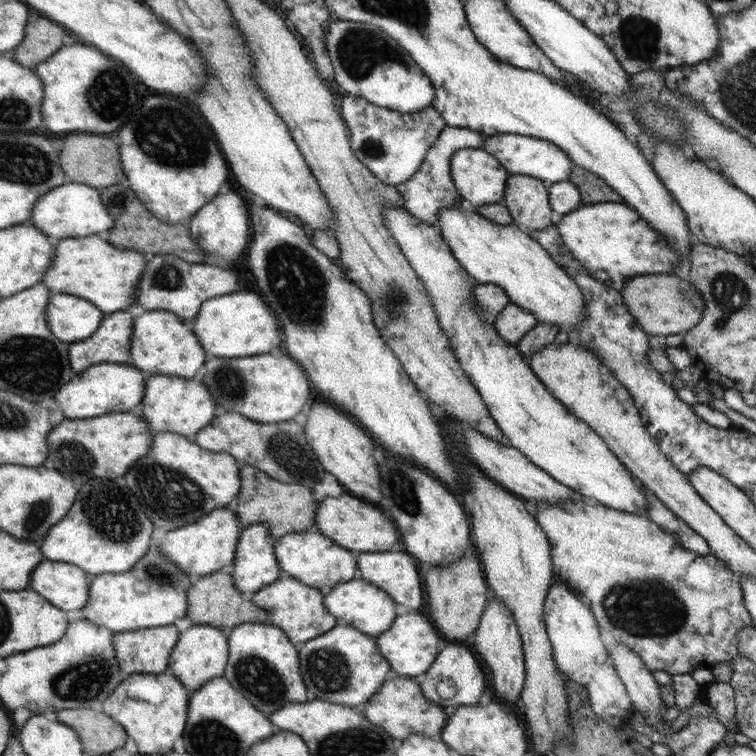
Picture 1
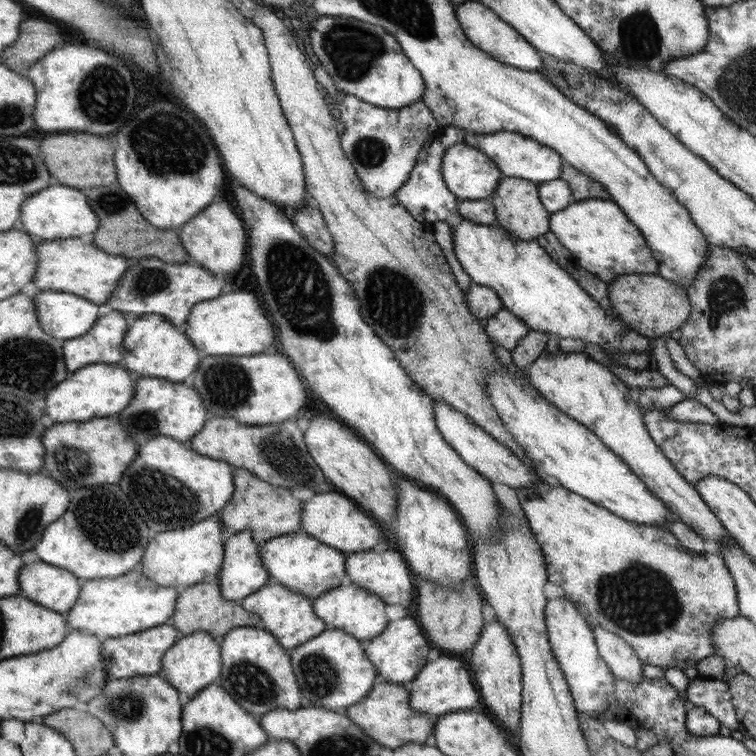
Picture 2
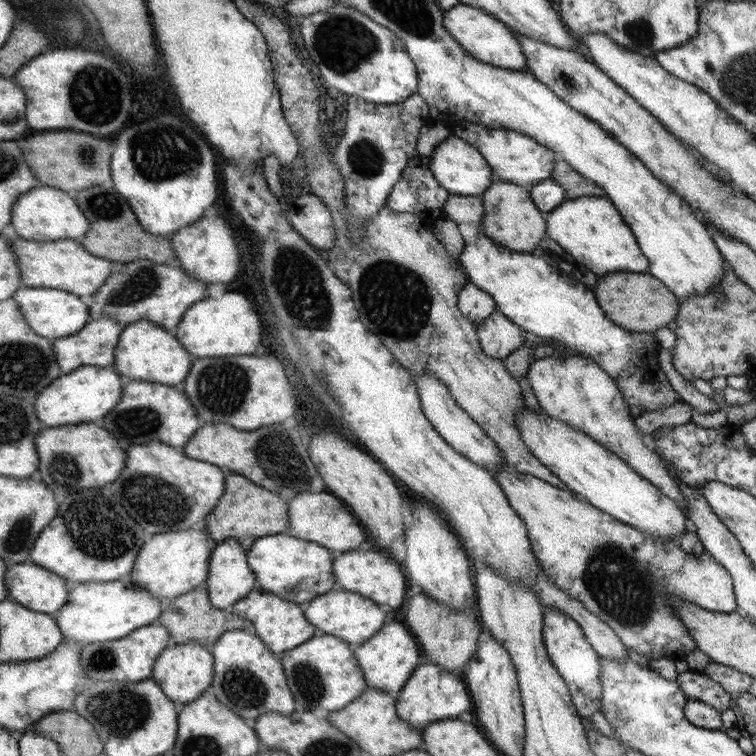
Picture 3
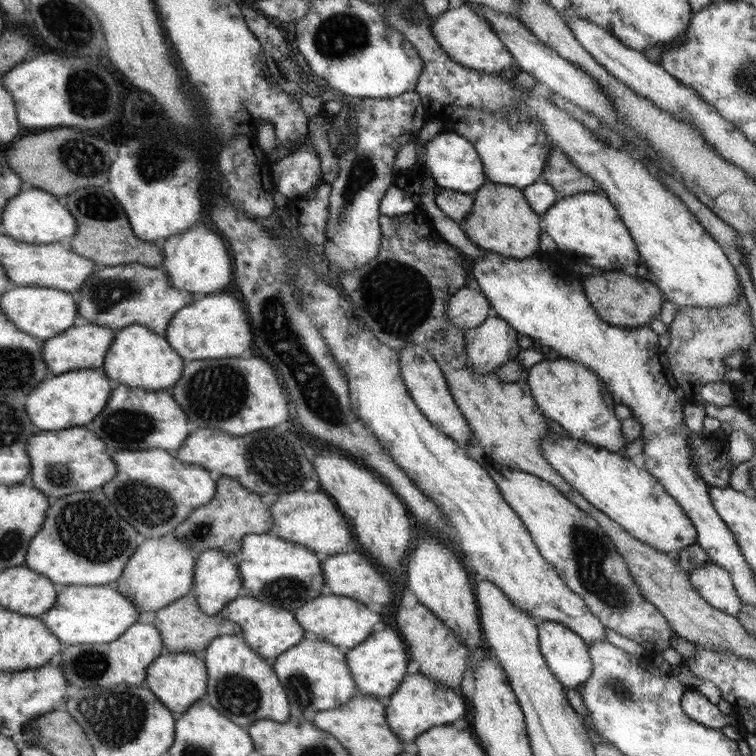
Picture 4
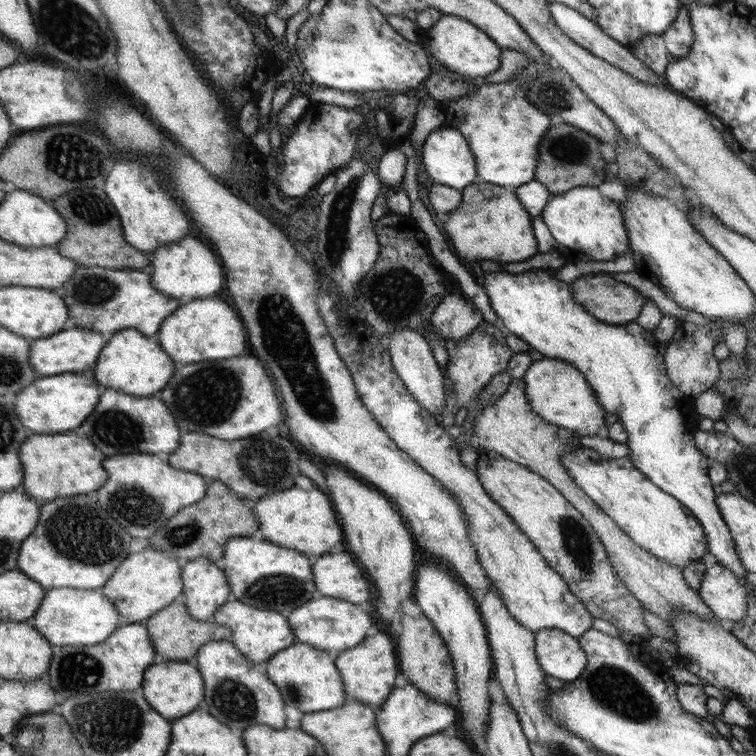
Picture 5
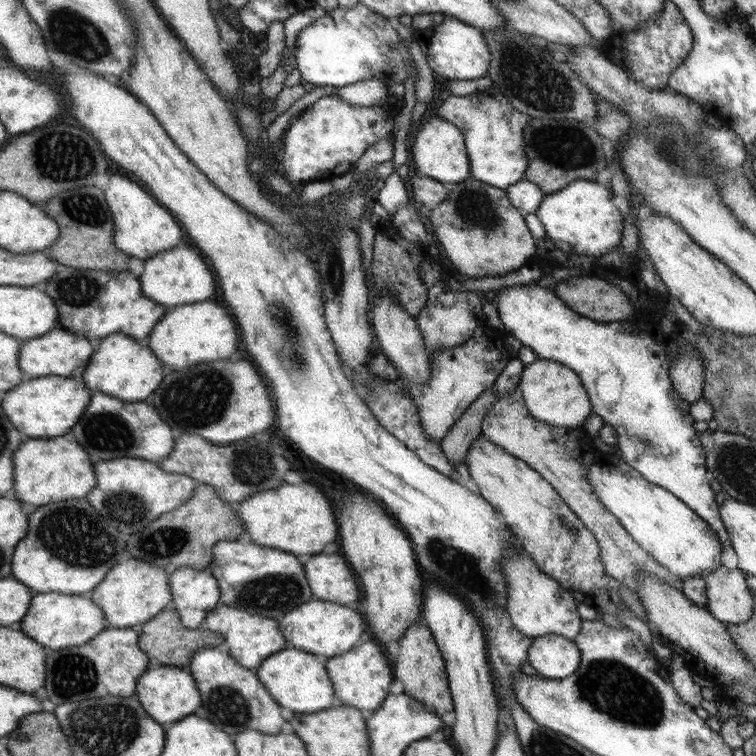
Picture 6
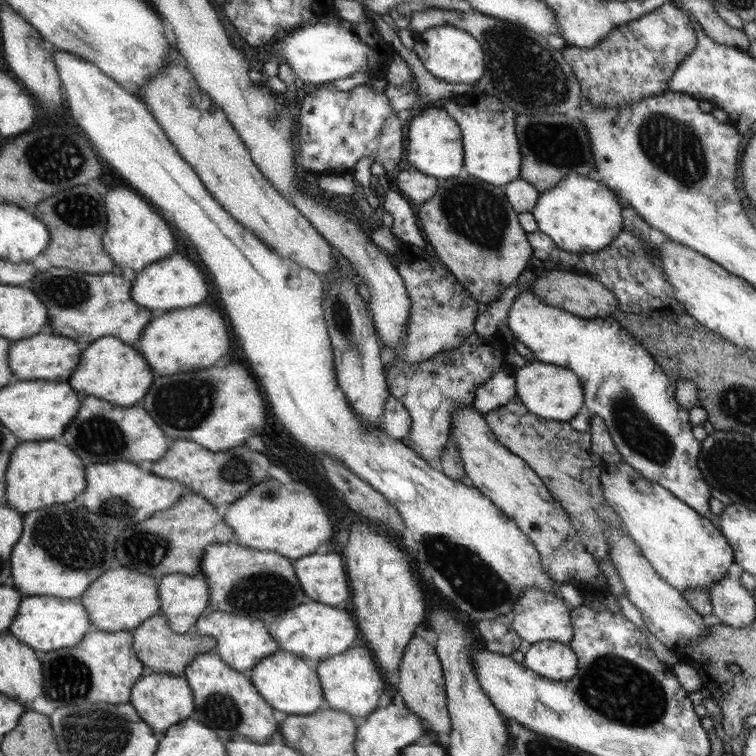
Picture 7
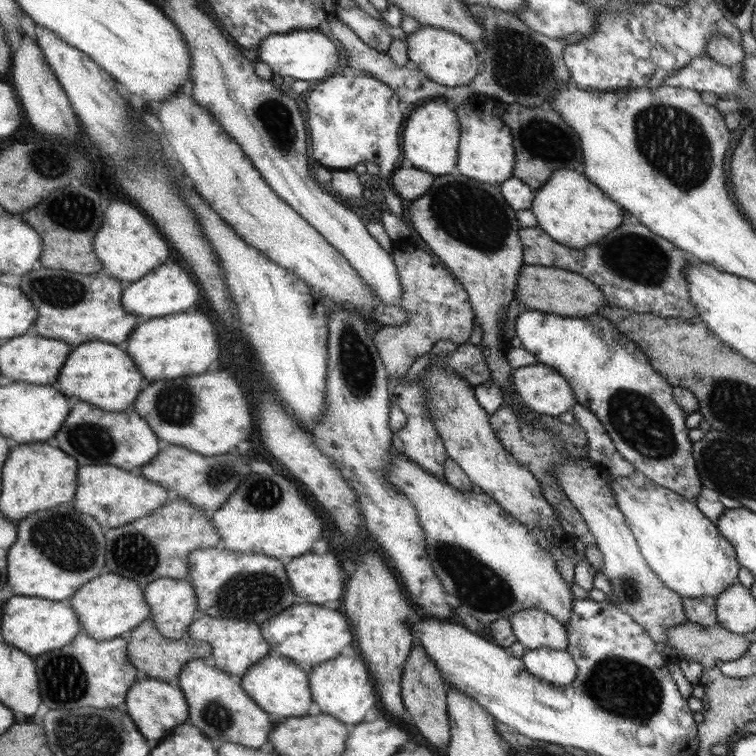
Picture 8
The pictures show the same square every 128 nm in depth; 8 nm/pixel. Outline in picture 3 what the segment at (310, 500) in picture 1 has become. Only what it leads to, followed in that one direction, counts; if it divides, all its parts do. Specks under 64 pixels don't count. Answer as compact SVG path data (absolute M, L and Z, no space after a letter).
M224 468L223 473L226 478L225 494L221 496L217 507L206 516L204 529L210 533L215 546L234 538L249 550L258 539L288 532L291 528L289 505L280 498L278 492L270 492L269 489L254 484L249 477L231 472L228 468Z

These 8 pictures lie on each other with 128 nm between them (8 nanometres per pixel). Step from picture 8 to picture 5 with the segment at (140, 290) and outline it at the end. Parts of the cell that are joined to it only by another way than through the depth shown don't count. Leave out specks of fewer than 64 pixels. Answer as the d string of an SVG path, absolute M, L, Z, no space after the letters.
M186 237L176 243L163 244L152 252L152 260L147 269L151 275L151 285L164 296L174 298L206 298L216 294L225 283L224 265L220 266L214 252L196 238Z

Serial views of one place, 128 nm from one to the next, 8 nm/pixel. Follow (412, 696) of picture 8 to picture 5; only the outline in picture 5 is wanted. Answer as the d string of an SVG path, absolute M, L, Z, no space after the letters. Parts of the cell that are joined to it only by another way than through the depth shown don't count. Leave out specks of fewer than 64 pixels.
M419 613L420 617L414 618L404 615L400 618L400 636L397 636L398 653L401 656L401 669L408 678L410 684L416 684L422 692L425 692L432 700L450 704L450 698L456 692L456 667L453 664L453 656L450 654L449 646L446 646L444 637L437 631L437 627L432 623L428 616Z

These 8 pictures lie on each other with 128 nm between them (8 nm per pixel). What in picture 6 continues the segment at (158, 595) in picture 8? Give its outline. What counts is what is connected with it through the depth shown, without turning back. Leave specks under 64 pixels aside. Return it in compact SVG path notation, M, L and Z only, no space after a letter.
M210 567L206 569L178 568L171 575L173 600L170 607L180 613L186 628L202 626L206 616L219 606L220 584Z

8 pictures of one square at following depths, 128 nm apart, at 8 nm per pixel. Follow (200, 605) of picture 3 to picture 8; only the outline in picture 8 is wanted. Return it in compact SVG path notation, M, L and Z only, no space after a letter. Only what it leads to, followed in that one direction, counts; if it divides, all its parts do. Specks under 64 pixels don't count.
M150 618L146 619L144 623L141 623L136 630L130 632L126 637L129 642L130 662L133 663L134 668L137 668L140 676L164 680L168 683L176 682L186 663L212 655L212 648L208 642L200 642L190 636L180 640L168 640L165 636L162 636L160 629Z

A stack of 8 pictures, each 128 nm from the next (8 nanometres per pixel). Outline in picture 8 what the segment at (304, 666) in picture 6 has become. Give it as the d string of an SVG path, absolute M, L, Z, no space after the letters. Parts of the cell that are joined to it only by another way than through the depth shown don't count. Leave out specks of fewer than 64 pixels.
M272 653L253 664L241 680L245 691L271 715L282 719L308 715L308 709L313 702L308 669L300 667L292 660Z

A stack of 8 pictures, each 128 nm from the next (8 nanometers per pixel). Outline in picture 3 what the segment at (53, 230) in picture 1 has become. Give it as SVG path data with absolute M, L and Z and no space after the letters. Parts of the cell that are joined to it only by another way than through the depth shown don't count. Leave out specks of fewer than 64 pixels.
M34 188L18 198L12 208L12 226L18 236L26 240L52 242L70 239L81 242L91 228L91 221L82 212L80 205L74 202L66 192L54 188Z

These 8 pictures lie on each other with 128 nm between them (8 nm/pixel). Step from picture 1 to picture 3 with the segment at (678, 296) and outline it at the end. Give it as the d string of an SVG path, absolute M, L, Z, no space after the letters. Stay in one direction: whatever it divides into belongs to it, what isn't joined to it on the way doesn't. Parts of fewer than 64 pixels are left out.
M613 272L601 276L594 287L596 299L605 310L605 314L614 324L634 332L651 332L664 328L676 320L681 312L680 300L661 280L649 272Z

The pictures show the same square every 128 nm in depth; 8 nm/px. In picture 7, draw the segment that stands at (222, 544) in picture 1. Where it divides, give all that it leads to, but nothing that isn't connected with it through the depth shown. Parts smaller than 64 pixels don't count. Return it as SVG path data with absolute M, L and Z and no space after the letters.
M118 568L118 570L106 572L106 576L100 576L78 600L88 609L90 621L95 630L102 632L133 631L140 627L146 619L160 613L159 582L157 578L140 573L136 569Z

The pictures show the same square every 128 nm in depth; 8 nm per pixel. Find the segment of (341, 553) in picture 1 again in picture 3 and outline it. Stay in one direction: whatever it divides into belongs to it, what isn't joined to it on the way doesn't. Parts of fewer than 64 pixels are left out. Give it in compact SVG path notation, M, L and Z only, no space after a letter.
M282 533L256 540L249 549L248 561L257 574L257 588L305 606L317 596L337 588L335 554L313 541Z

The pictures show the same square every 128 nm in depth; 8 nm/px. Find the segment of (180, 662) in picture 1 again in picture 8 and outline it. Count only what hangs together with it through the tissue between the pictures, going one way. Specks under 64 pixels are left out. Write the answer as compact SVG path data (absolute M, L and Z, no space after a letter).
M140 676L129 691L123 706L135 721L142 736L153 744L168 738L174 727L189 720L189 703L185 693L176 683L168 683L164 680Z

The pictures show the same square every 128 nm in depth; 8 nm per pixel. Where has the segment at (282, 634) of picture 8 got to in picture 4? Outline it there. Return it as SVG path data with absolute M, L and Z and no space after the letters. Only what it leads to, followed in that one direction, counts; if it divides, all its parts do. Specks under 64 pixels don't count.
M331 592L310 599L304 607L294 611L293 615L300 621L308 637L330 642L343 652L348 652L364 643L372 632L372 626L380 622L380 614L374 616L374 612L370 612L361 601L346 596L336 596Z

